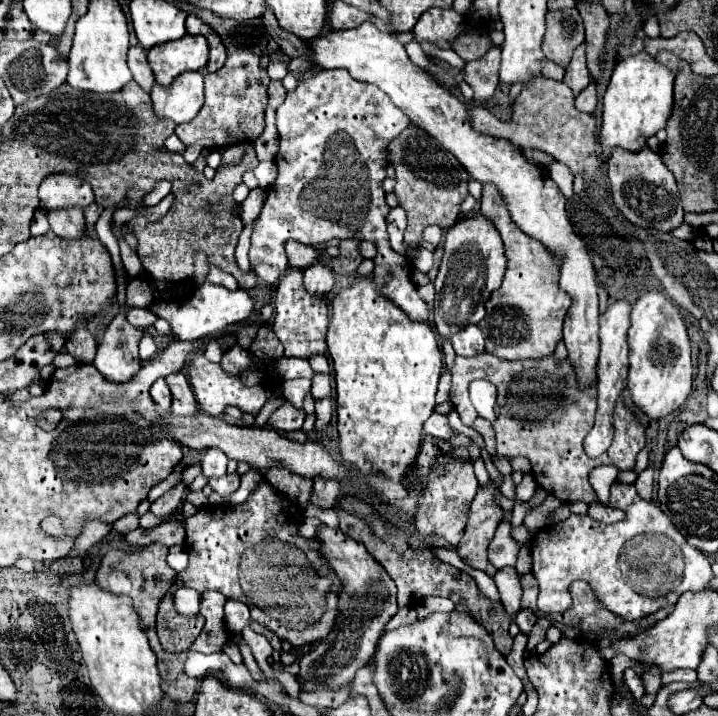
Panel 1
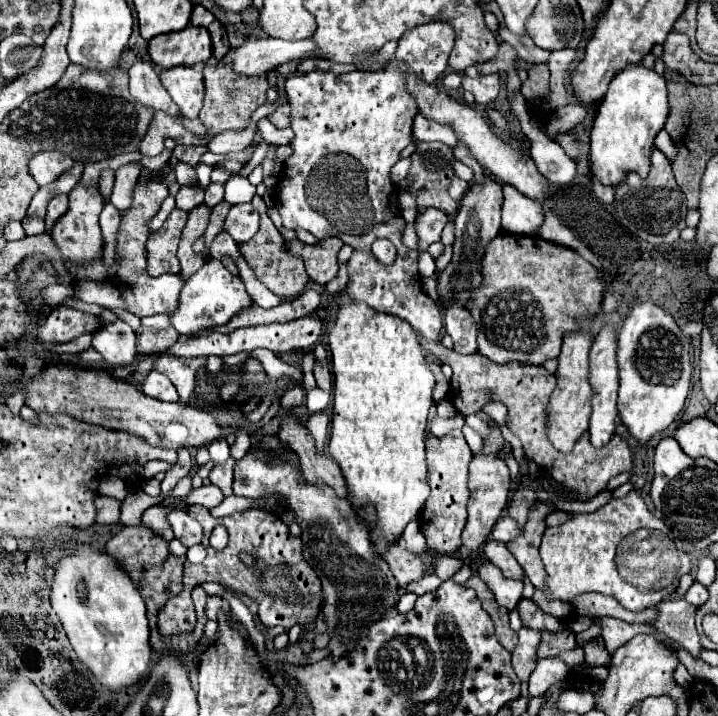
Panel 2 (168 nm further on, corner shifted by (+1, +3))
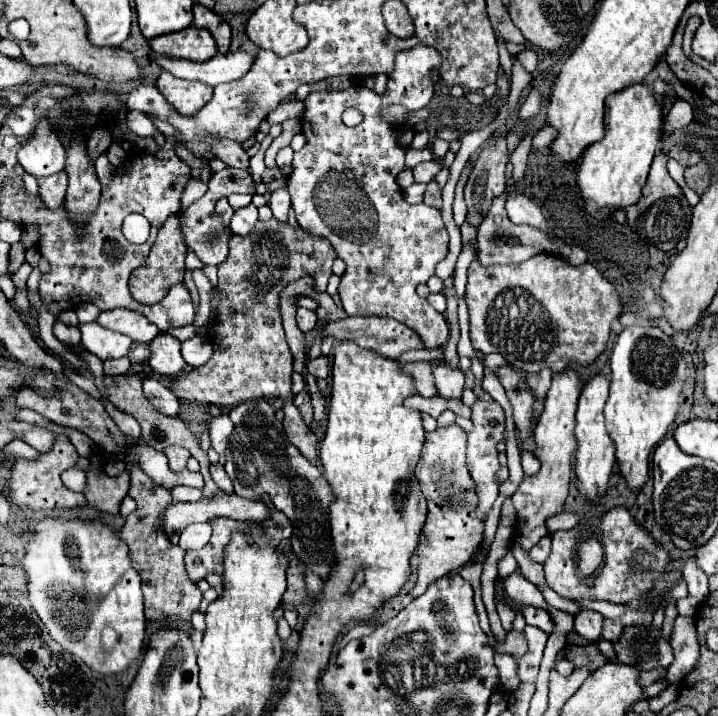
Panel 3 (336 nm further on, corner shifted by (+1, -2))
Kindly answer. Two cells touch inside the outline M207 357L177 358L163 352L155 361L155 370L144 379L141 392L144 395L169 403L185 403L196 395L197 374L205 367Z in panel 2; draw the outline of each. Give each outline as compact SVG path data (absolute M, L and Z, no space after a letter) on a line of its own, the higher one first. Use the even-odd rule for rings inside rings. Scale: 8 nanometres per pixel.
M163 352L155 361L155 370L166 375L178 392L181 403L188 404L196 395L197 374L205 367L207 357L177 358L174 354Z
M150 371L147 375L147 379L144 379L142 386L140 386L141 392L144 395L158 399L159 401L165 401L169 403L181 402L176 387L172 384L172 381L161 374L159 371Z

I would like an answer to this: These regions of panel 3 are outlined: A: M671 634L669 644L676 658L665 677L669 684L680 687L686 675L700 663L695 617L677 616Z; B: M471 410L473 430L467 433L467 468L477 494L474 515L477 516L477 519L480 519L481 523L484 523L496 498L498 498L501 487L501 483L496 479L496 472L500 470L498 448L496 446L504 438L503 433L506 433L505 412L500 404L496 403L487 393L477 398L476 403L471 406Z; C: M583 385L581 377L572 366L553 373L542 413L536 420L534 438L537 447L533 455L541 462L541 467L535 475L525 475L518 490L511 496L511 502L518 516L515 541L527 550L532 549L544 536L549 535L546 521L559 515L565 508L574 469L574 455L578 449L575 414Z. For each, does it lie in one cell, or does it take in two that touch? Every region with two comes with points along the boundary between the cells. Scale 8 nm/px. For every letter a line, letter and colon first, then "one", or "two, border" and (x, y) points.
A: one
B: one
C: one

